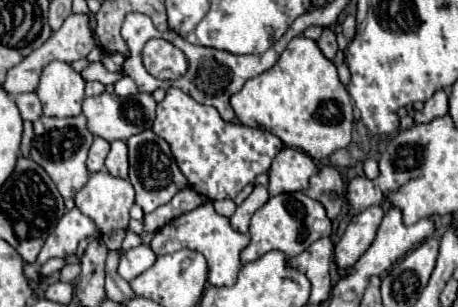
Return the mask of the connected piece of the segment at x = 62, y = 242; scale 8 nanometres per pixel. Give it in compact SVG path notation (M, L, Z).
M72 209L68 211L56 225L54 233L50 233L50 237L46 239L38 259L34 265L26 265L26 277L28 279L36 279L38 277L38 269L42 263L46 263L52 257L64 257L64 255L72 255L76 245L82 239L94 237L96 235L96 225L94 221L90 221L90 217L86 217L80 209Z

